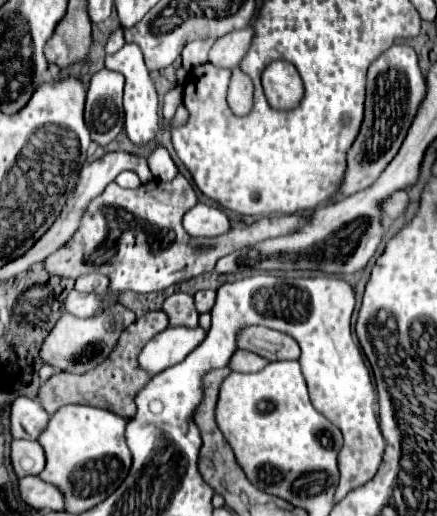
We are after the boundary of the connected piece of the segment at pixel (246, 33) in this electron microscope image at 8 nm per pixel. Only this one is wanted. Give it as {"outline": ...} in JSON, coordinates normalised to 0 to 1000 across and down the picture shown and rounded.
{"outline":[[[563,50],[554,58],[535,58],[535,62],[499,74],[481,97],[476,120],[490,128],[503,128],[503,132],[545,136],[545,124],[563,109],[563,97],[572,93],[577,74],[581,74],[577,50]]]}

